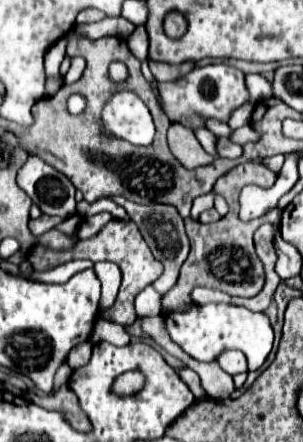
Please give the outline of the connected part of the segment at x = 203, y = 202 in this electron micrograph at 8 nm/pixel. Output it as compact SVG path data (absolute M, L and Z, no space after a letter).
M212 190L211 193L207 193L207 195L203 195L203 197L197 197L197 199L193 201L193 209L191 209L191 215L193 215L193 219L197 219L201 211L205 211L205 209L213 207L213 199L215 199L214 190Z

